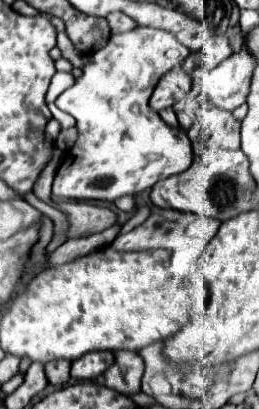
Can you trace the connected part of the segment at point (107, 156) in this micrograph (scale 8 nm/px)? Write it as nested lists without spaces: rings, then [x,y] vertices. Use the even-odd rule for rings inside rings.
[[[137,26],[131,32],[113,36],[93,54],[81,78],[55,100],[57,108],[77,120],[81,138],[71,148],[73,162],[63,162],[55,174],[53,196],[113,202],[121,196],[153,188],[159,180],[189,168],[193,150],[187,132],[179,126],[169,126],[149,108],[157,80],[189,54],[191,50],[179,44],[171,32],[149,26]]]

